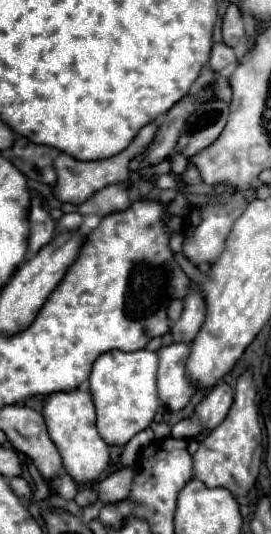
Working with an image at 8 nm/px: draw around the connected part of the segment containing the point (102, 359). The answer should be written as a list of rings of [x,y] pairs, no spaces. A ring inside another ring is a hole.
[[[111,350],[107,354],[101,354],[93,362],[93,370],[89,376],[89,392],[93,396],[97,412],[97,430],[107,444],[125,446],[135,434],[149,428],[149,424],[153,422],[159,408],[157,362],[157,352],[149,350]]]

